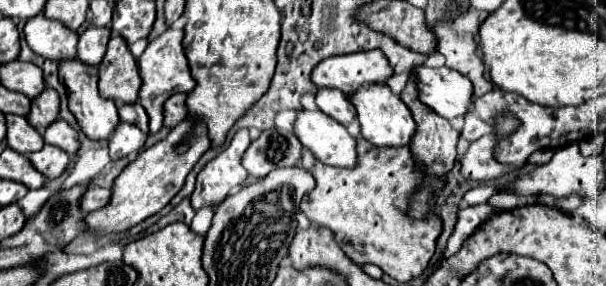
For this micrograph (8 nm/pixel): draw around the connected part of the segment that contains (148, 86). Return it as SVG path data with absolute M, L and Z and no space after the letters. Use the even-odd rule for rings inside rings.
M167 28L159 38L155 38L143 56L139 58L139 72L143 78L143 86L139 90L139 104L147 110L149 116L149 134L157 134L163 128L163 104L169 96L177 92L191 92L195 88L195 80L191 76L185 50L183 50L183 30Z

